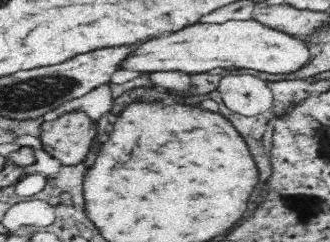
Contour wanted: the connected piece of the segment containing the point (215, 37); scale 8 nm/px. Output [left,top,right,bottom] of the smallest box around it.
[123,21,310,73]

